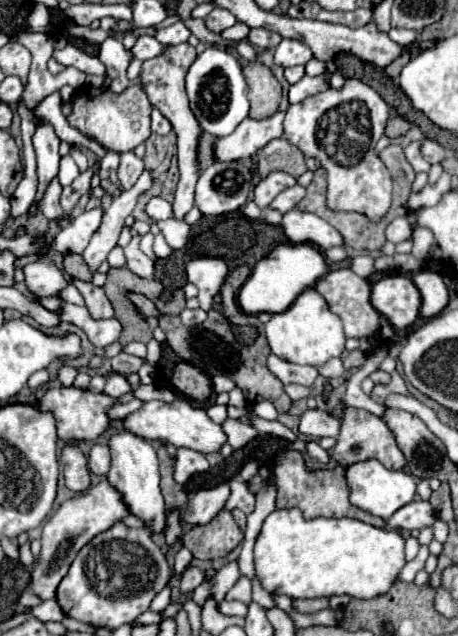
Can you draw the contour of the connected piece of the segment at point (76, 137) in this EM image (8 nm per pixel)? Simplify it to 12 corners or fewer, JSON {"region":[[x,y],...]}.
{"region":[[60,92],[50,94],[36,116],[54,128],[60,140],[86,146],[98,156],[106,154],[98,142],[70,128],[64,118]]}

